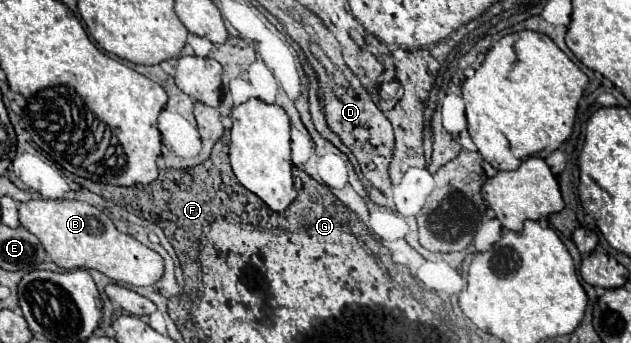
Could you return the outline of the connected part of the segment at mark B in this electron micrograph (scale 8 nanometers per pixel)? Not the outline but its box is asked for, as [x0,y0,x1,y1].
[20,200,164,286]

